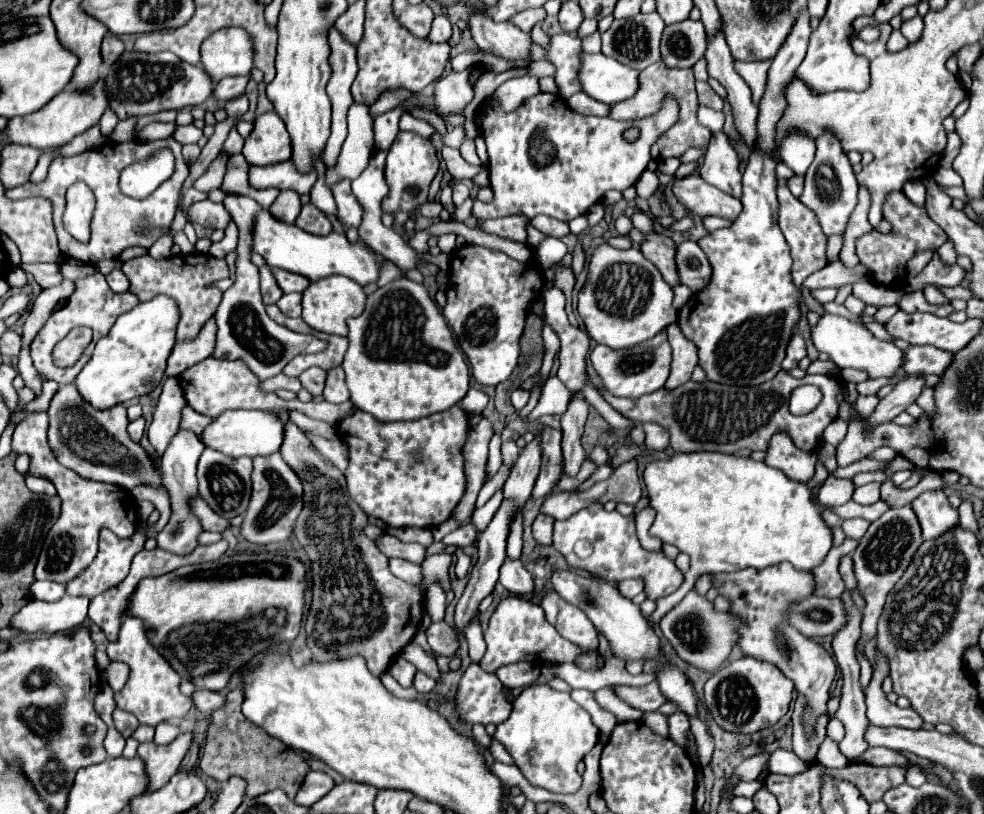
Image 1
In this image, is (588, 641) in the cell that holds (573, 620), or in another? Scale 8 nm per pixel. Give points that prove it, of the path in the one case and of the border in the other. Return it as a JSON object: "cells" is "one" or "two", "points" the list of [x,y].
{"cells":"one","points":[[587,635]]}

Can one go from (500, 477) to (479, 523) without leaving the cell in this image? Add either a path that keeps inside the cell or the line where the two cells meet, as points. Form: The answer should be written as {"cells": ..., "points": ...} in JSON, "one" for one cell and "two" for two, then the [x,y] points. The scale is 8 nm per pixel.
{"cells":"two","points":[[476,508],[482,508],[489,501],[489,498],[491,498],[491,496],[493,496],[493,494],[497,492],[497,490],[502,489]]}

